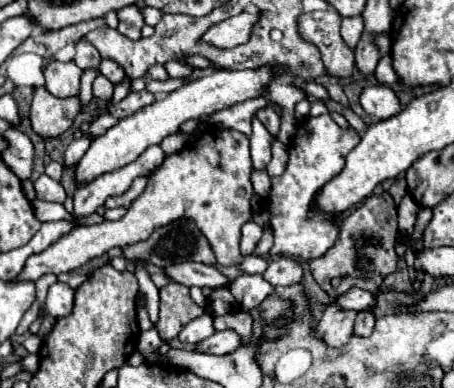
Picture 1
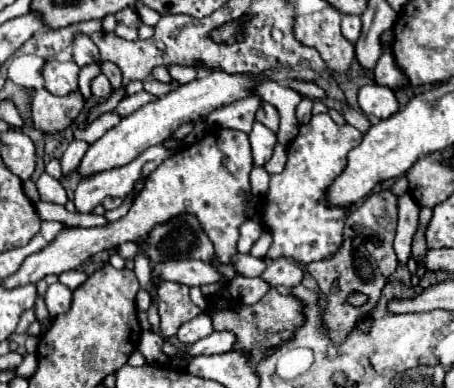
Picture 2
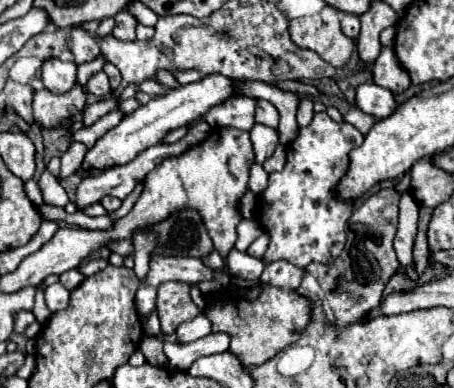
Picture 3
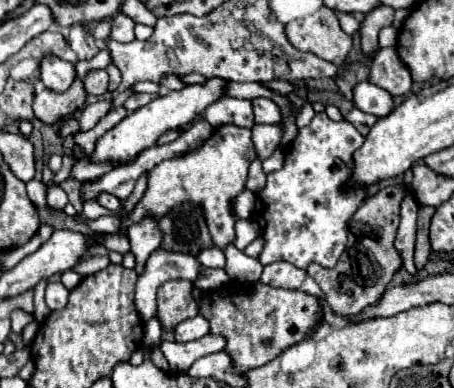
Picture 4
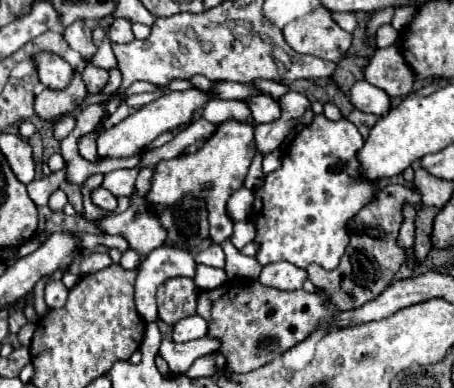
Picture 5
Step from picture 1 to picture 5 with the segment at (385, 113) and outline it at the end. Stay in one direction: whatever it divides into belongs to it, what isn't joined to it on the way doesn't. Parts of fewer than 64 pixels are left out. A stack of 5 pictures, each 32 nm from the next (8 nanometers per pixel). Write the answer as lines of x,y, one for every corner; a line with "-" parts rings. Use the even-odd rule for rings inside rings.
366,80
356,82
352,86
350,102
354,104
354,108
374,114
374,116
384,116
390,110
390,96
382,88
376,88
368,84

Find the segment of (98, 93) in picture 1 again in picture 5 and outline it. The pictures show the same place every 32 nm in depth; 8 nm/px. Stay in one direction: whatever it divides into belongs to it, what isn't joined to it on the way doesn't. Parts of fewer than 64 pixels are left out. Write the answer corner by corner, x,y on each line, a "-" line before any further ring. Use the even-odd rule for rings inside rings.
86,66
84,72
82,72
82,78
84,78
84,84
88,88
88,94
96,94
96,92
102,92
102,88
106,86
108,70

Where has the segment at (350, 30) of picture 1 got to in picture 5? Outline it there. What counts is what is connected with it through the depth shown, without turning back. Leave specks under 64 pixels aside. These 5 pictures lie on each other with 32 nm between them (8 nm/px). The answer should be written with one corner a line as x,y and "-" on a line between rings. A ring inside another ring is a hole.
336,12
336,14
334,14
334,20
340,24
342,30
346,30
346,32
350,32
350,34
358,28
358,22
356,22
356,18
354,18
352,12

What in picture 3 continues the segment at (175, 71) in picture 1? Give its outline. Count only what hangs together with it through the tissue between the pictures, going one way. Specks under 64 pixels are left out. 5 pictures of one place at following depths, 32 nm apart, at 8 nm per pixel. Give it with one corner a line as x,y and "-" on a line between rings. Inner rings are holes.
174,70
172,74
174,74
174,78
176,78
180,84
190,84
190,82
200,80
200,72
198,72
198,70

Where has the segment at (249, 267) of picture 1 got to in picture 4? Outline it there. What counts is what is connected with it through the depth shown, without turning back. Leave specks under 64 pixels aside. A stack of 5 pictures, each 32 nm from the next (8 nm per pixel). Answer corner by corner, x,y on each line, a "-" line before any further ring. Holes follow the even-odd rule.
230,244
226,248
226,274
232,278
232,280
238,280
238,282
258,282
260,280
260,274
264,270
264,266
260,264
258,258
252,258
252,256
246,256
244,252
240,252
234,244

